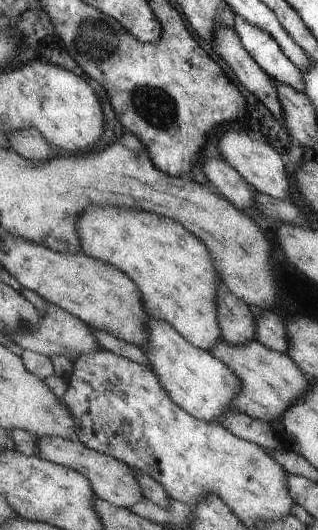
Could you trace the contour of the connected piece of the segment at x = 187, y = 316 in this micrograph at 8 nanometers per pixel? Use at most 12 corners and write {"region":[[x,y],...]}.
{"region":[[104,206],[82,251],[123,270],[149,316],[222,340],[210,250],[180,222]]}

